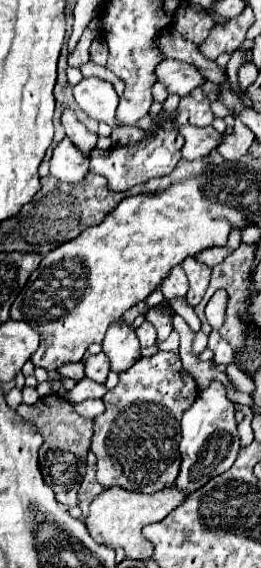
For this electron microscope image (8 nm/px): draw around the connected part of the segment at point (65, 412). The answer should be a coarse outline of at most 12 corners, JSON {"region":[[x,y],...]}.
{"region":[[58,395],[16,413],[44,437],[40,471],[76,505],[94,419]]}

